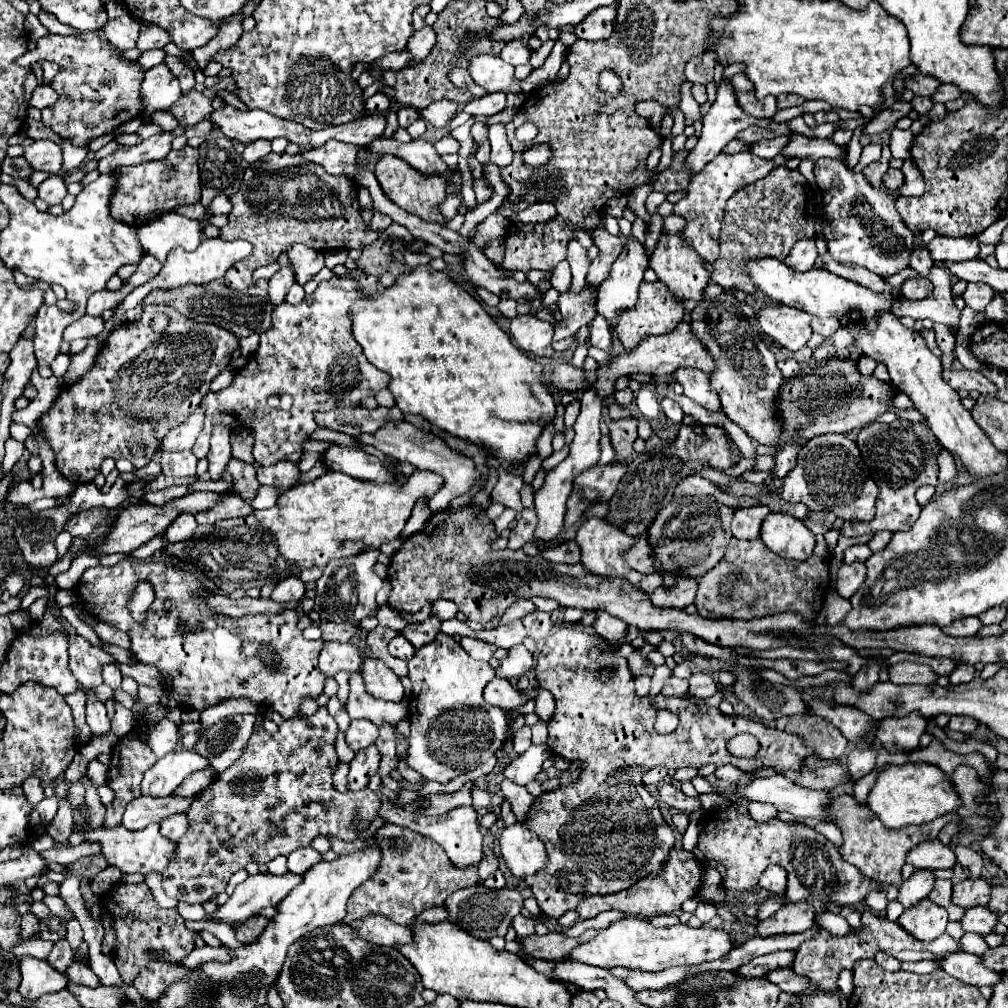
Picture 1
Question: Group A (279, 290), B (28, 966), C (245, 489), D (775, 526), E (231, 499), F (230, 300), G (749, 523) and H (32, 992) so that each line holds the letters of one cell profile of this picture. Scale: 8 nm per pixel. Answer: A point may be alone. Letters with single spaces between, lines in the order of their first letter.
A
B H
C
D
E
F
G

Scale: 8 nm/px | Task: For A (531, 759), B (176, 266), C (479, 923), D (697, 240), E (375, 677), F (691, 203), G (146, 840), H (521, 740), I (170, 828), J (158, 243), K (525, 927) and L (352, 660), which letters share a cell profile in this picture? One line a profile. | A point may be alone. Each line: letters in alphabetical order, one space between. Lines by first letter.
A
B
C
D F
E
G
H
I
J
K
L

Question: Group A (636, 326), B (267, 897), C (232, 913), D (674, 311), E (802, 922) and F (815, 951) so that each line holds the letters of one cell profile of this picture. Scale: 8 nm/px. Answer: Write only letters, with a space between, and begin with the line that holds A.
A D
B C
E
F

